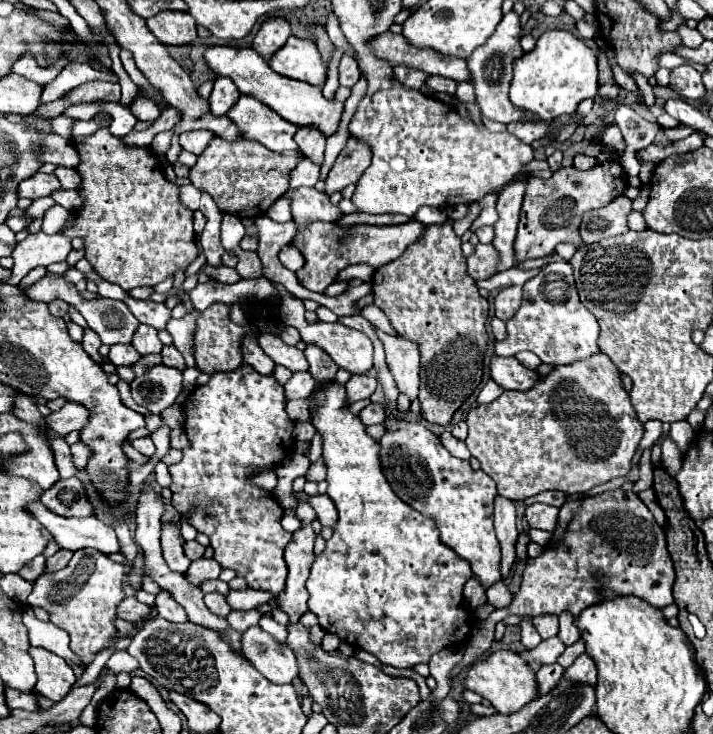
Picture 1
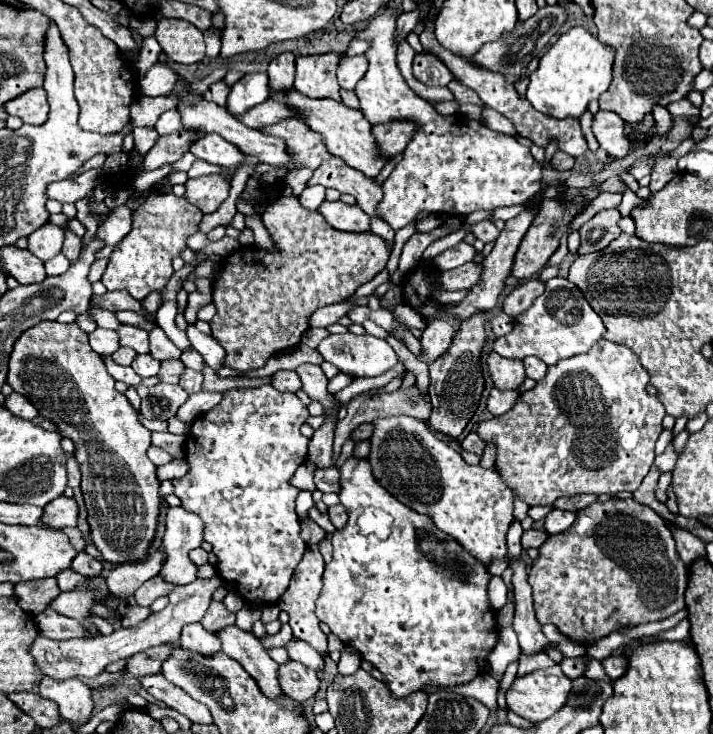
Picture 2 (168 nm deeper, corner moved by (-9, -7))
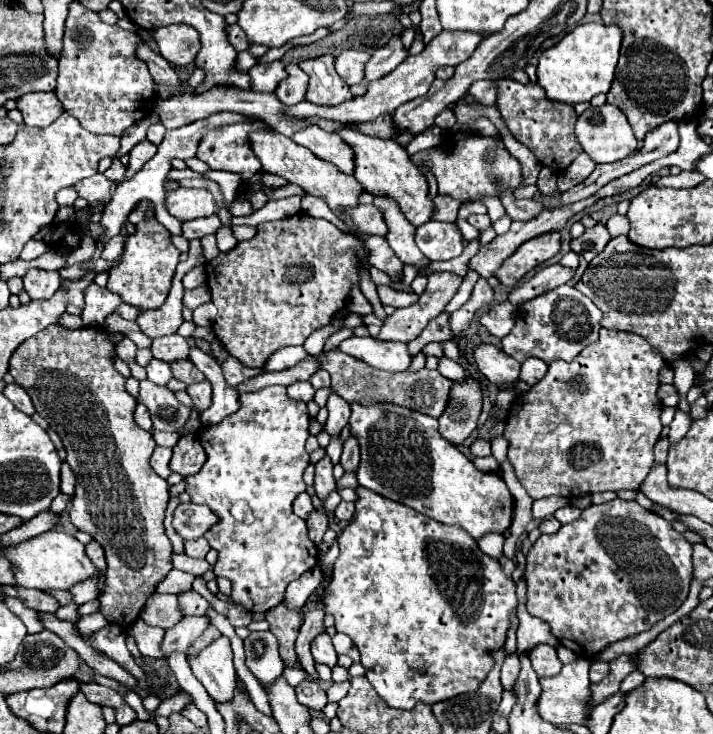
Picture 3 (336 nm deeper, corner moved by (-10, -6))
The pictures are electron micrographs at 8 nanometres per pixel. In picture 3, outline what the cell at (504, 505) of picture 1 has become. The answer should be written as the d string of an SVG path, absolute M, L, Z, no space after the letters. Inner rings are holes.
M538 644L530 650L530 660L540 678L552 678L554 674L560 674L562 662L556 656L556 648L548 644Z

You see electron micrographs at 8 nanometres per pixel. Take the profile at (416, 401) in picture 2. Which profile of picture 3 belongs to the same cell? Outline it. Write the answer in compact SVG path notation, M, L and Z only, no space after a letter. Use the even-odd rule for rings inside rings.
M340 350L326 352L320 358L322 358L322 368L326 368L332 376L332 390L348 402L364 402L364 404L368 404L372 400L392 402L392 404L400 404L400 406L418 410L432 418L440 418L440 414L448 406L448 390L452 388L452 382L448 378L444 378L438 370L422 368L418 372L412 372L412 370L384 372L384 370L376 370L372 366L364 366L364 362L344 354Z

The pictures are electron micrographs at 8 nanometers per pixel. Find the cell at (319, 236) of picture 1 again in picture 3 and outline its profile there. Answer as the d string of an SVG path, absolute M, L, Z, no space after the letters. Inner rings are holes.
M300 212L284 220L260 224L258 234L252 240L238 242L230 254L220 254L214 268L212 262L206 262L206 282L212 302L218 308L218 316L212 326L218 342L250 368L264 366L268 358L284 346L302 346L314 330L328 326L332 316L346 306L352 284L358 284L360 262L366 262L362 242L352 234L340 232L328 220Z

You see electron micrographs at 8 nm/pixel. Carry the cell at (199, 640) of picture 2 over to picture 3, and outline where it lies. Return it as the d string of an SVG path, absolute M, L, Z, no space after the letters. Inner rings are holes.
M226 636L214 640L198 656L188 658L194 676L204 684L208 696L216 702L230 702L236 690L236 670L232 664L232 648Z

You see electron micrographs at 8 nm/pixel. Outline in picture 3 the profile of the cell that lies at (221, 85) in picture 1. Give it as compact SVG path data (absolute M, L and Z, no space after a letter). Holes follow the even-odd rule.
M276 60L270 64L256 64L248 74L252 78L254 92L274 92L278 82L288 76L286 64L282 60Z

